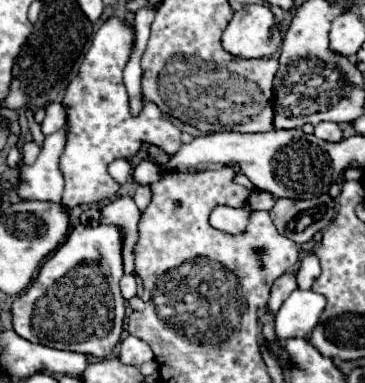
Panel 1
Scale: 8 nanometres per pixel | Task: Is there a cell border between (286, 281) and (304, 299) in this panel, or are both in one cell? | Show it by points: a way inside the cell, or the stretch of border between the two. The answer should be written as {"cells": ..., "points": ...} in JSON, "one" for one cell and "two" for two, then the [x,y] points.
{"cells":"two","points":[[275,313],[280,309],[284,300],[299,287]]}

